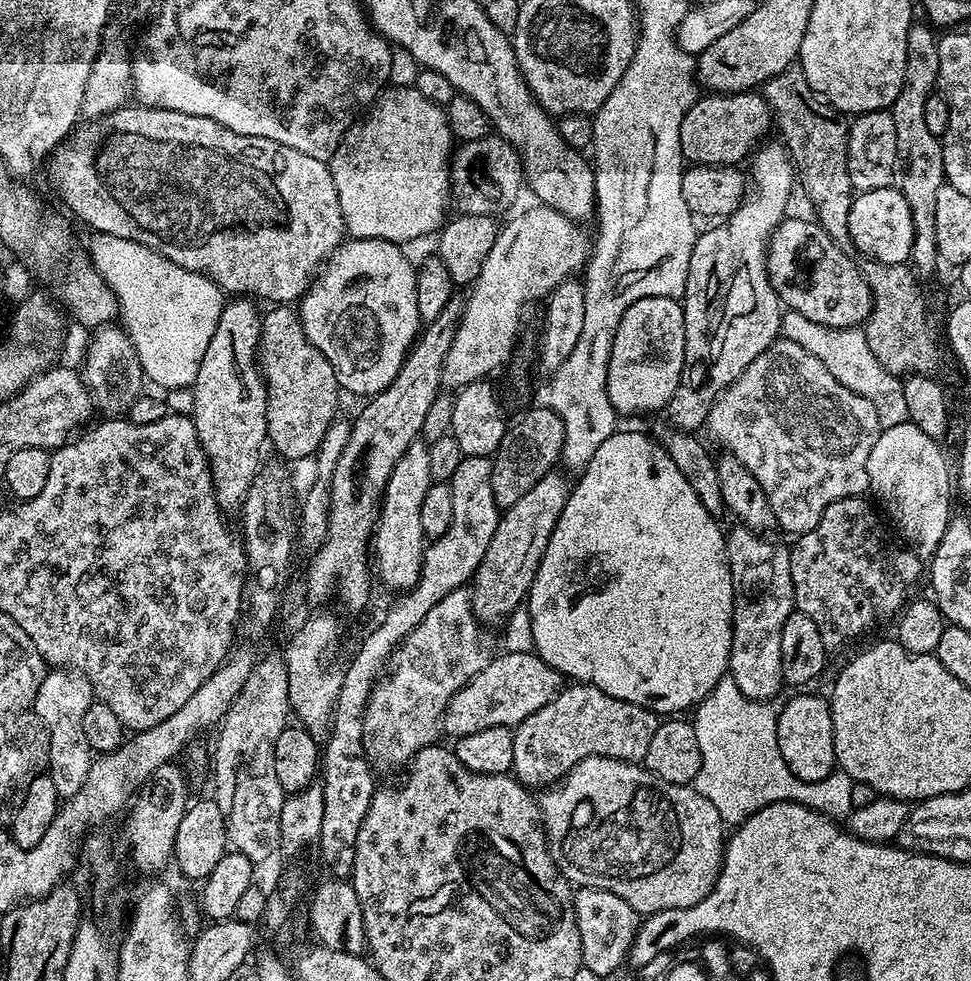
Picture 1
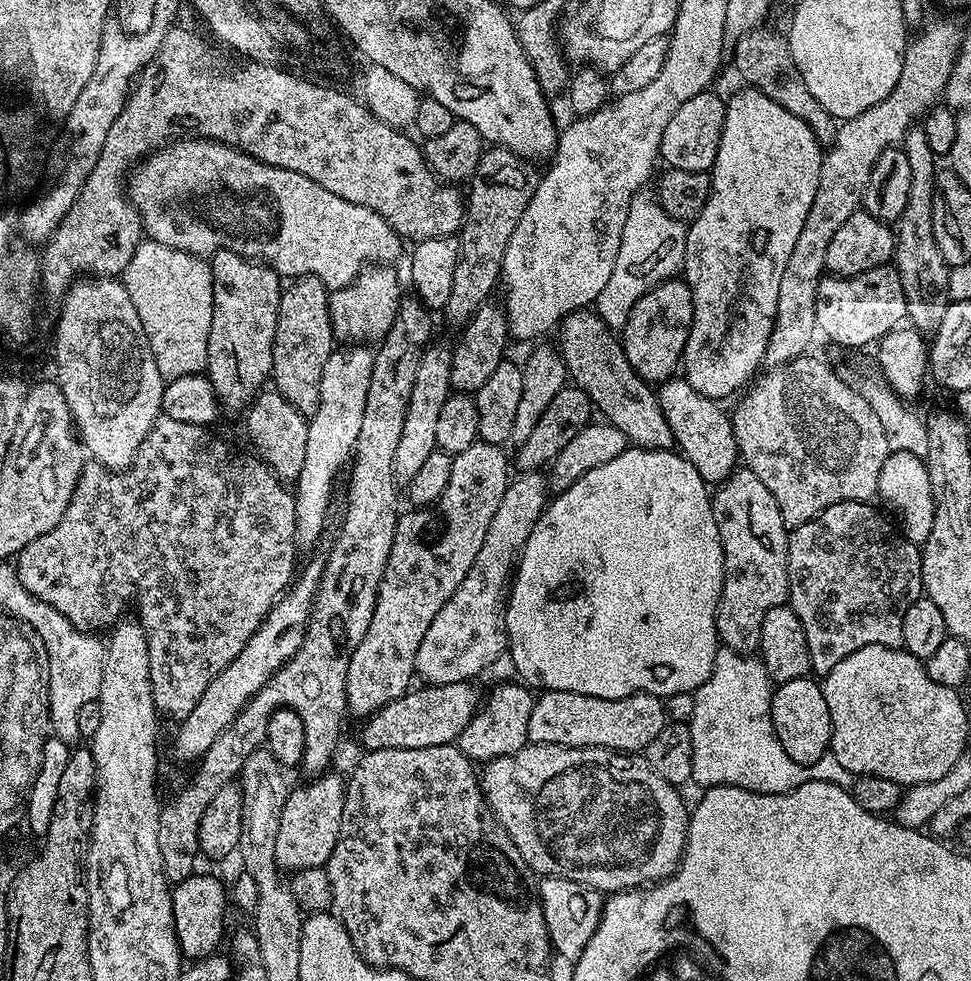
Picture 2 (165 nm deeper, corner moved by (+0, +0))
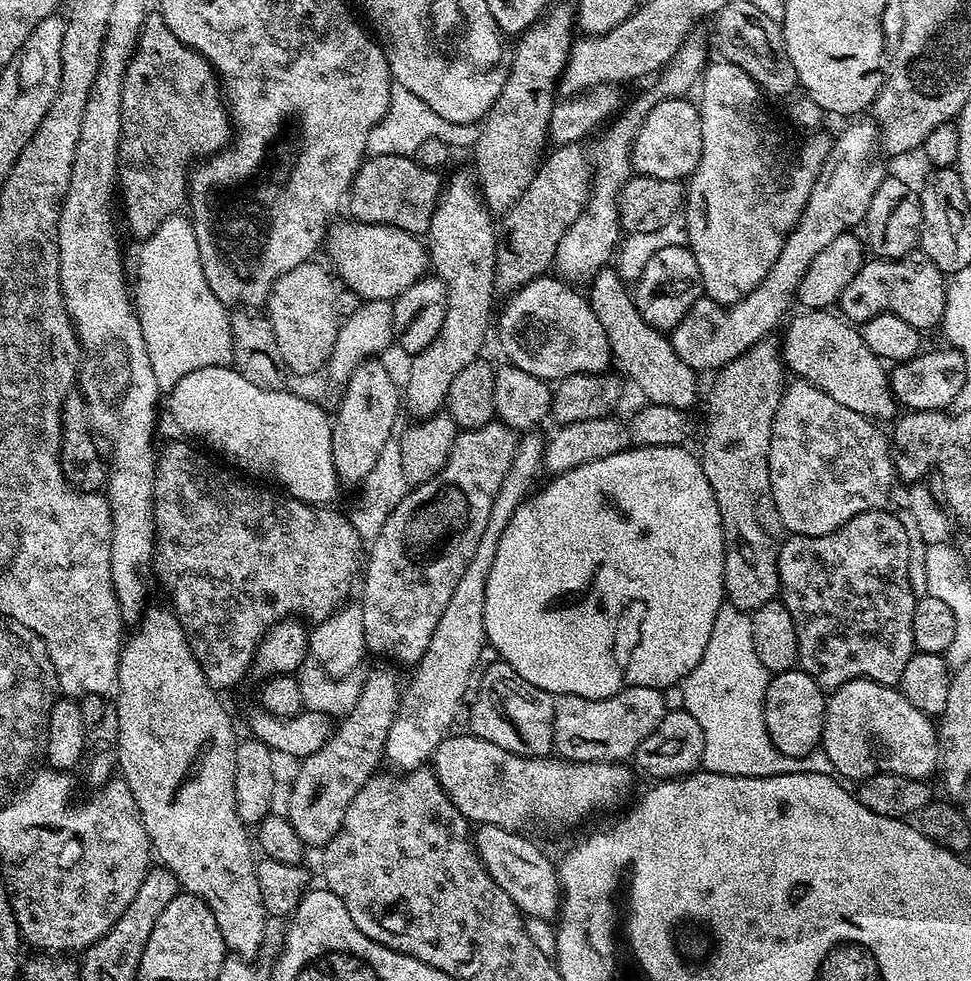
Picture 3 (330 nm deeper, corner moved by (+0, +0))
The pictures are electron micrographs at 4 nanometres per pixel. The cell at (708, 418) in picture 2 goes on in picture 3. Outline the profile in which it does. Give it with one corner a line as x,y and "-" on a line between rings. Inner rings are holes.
605,270
598,275
593,276
590,281
590,287
587,289
588,304
594,310
594,314
598,314
598,322
602,322
602,330
606,330
606,338
610,342
610,350
612,351
613,361
618,362
624,367
623,375
636,383
636,388
645,397
643,398
649,404
657,404
658,406
674,406
675,408
683,408
692,410
696,404
696,399
701,399
702,388
700,392
700,384
696,369
686,366
686,362
682,362
682,358
678,358
678,354
674,350
671,339
665,333
659,332
654,326
650,326
643,318
642,314
638,314
638,306
636,305
633,293
626,289
625,281
614,270

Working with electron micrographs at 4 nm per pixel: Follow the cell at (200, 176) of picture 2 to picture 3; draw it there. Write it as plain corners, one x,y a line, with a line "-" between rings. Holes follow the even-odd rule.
337,219
329,227
326,252
328,248
328,256
333,264
331,267
343,287
356,293
361,301
393,301
410,290
414,282
424,279
430,261
425,241
419,235
398,230
389,224
362,224
359,220
343,219

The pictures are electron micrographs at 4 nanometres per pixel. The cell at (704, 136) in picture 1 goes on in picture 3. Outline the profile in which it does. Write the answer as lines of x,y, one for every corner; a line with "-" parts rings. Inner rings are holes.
665,98
646,114
632,143
632,166
639,175
683,181
695,172
702,158
700,109
688,98

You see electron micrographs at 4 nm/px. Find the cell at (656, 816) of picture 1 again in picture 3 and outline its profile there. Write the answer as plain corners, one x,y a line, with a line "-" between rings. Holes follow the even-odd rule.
471,734
456,735
449,735
447,740
440,743
432,756
430,767
454,806
476,826
493,824
524,830
527,824
553,824
556,828
564,828
567,824
576,824
586,819
595,808
610,808
618,803
624,792
624,784
632,780
631,774
620,762
581,764
578,760
563,758
552,760
538,756
519,756
510,750
502,750
502,746
494,746
494,742
486,742

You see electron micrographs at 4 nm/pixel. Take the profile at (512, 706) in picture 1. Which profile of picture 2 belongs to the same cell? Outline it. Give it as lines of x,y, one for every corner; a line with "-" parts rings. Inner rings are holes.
472,682
458,684
434,684
410,690
402,698
382,706
363,721
360,740
365,749
393,748
394,750
418,750
426,746
442,746
459,741
462,730
474,718
482,703
482,692

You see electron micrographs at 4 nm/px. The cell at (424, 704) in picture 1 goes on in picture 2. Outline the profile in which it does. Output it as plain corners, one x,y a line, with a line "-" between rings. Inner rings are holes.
541,471
519,473
509,483
509,486
502,496
502,501
498,504
497,513
494,514
493,521
490,522
489,529
486,530
482,547
478,550
478,555
474,558
474,566
462,578
462,586
454,590
454,594
438,610
434,616
434,622
430,622
430,630
426,630
426,638
422,646
418,648
418,658
416,659
416,676
425,685
434,684
458,684
461,682
472,682
477,678
483,668
488,668
501,655
505,655
508,646
508,635
506,634
506,606
508,605
508,594
510,591
510,581
514,575
514,569
520,559
520,554
524,550
524,543
530,538
538,518
544,512
550,500
550,484

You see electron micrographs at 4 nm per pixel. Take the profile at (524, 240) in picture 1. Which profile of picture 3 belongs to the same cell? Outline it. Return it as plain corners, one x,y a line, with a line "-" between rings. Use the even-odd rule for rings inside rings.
695,38
685,40
676,54
676,59
668,63
667,68
659,73
660,81
653,92
644,92
632,105
625,107
603,129
604,137
596,144
597,156
594,156
594,187
588,198
588,207
562,234
562,242
558,242
558,250
554,261
554,268
565,281
576,280
591,281
593,276
605,271
617,251
622,240
620,227
620,191
622,186
633,175
632,143
650,110
656,105
657,100
665,98
680,98
688,91
697,87
702,73
709,63
710,55
704,49
704,44

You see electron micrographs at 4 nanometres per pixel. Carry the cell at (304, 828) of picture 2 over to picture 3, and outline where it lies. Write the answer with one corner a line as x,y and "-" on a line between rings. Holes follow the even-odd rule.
372,668
366,672
361,697
354,708
333,727
332,737
322,750
299,761
300,769
288,792
286,815
290,826
294,826
294,834
298,834
306,846
328,844
330,838
338,834
342,818
346,818
346,806
354,802
354,794
366,786
371,776
377,775
379,768
376,767
384,760
386,734
396,716
402,691
397,669
392,668

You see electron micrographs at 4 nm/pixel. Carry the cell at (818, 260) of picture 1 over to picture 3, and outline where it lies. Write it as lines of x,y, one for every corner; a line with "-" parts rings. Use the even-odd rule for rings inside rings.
917,250
903,260
869,259
862,270
854,274
854,282
842,290
838,308
844,319
856,326
862,326
878,314
889,312
898,314
898,318
910,322
910,326
927,330
943,321
947,289
945,273
934,266
929,256

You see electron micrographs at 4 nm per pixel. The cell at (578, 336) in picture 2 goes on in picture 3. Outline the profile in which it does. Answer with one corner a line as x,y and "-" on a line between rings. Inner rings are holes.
545,274
505,299
508,301
501,312
499,309
498,324
500,320
500,348
507,363
549,382
583,372
609,371
613,359
606,330
602,330
602,322
598,322
587,295
572,288
575,287
571,283

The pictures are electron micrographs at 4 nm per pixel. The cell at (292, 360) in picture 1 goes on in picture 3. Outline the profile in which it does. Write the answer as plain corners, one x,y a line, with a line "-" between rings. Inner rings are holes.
309,262
302,266
294,266
294,270
286,270
286,274
282,274
274,282
266,305
268,321
270,326
274,326
274,342
278,346
280,360
285,369
296,376
312,376
319,368
321,371
327,365
330,354
334,350
334,342
338,338
342,319
336,303
337,281
327,267
324,269
322,265
316,263

